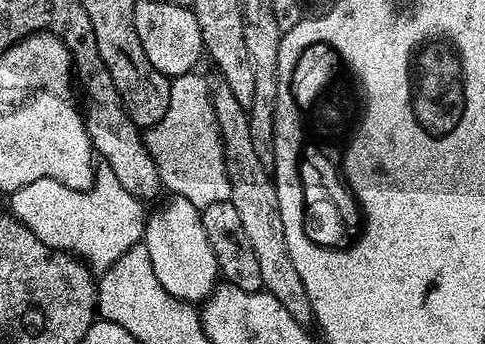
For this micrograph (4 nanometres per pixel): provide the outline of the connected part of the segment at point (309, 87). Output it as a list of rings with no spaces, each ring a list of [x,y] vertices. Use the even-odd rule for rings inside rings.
[[[320,40],[312,44],[304,44],[300,52],[296,52],[296,64],[292,64],[292,72],[284,75],[288,80],[288,100],[292,100],[292,108],[296,108],[296,128],[300,128],[300,140],[296,140],[296,184],[300,184],[300,232],[304,232],[304,240],[312,244],[312,248],[320,248],[320,252],[352,252],[364,236],[368,236],[368,208],[364,208],[364,200],[360,200],[360,192],[356,192],[356,184],[352,184],[352,168],[348,168],[348,156],[352,156],[352,144],[360,140],[360,132],[364,132],[364,120],[368,120],[368,84],[364,84],[364,76],[352,68],[352,60],[336,48],[336,44]]]

